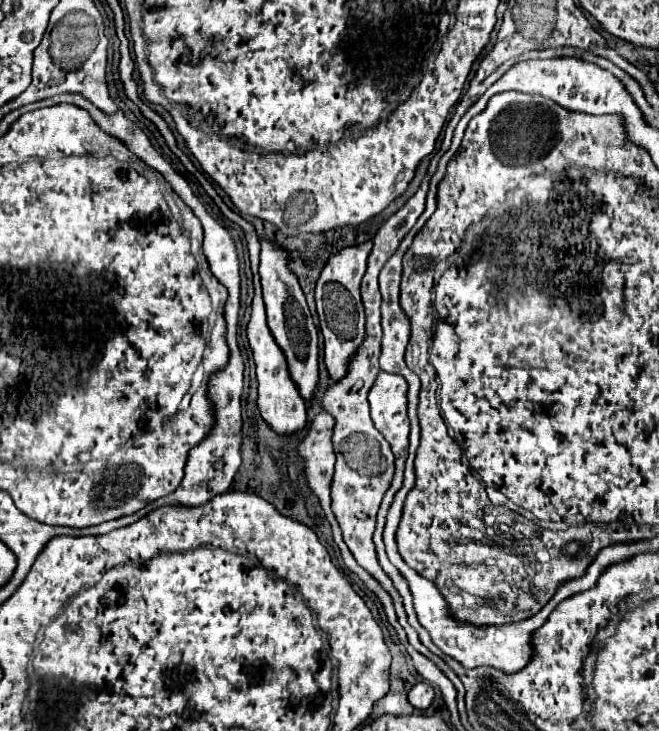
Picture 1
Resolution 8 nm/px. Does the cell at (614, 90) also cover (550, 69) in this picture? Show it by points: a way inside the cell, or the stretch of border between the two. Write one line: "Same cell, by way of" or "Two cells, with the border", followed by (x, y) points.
Same cell, by way of (614, 88), (573, 65)

